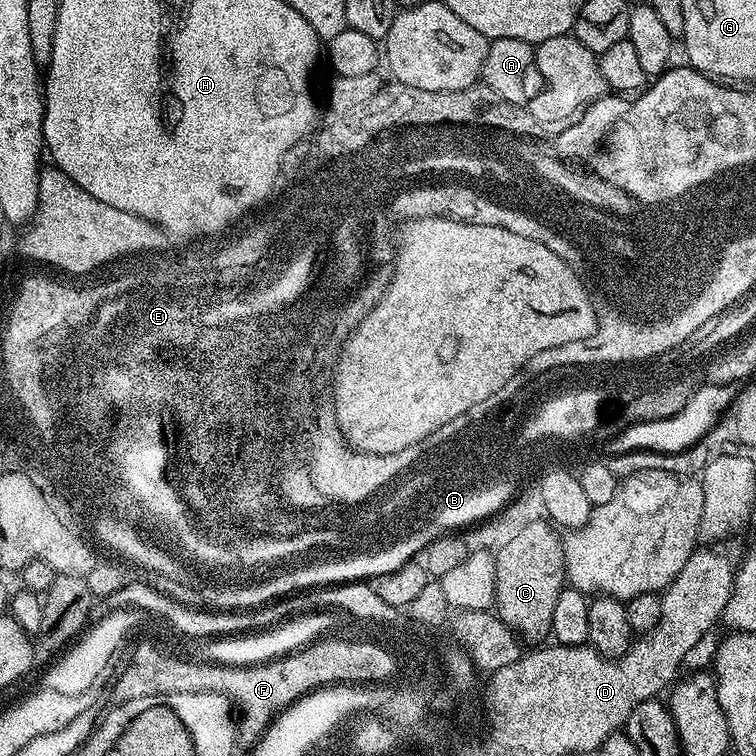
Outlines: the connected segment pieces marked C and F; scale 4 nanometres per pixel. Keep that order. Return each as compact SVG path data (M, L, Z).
M547 519L532 520L524 524L500 549L495 549L496 557L496 603L494 611L506 626L510 626L521 641L536 646L549 639L554 618L554 602L566 586L564 575L564 542L561 533Z
M352 644L352 648L332 648L332 656L328 656L328 652L324 652L324 648L312 648L312 656L308 656L308 660L304 660L304 664L300 664L300 668L268 668L264 663L259 663L250 664L248 667L235 667L231 671L221 671L214 668L189 666L182 675L182 680L188 678L188 682L182 686L188 686L188 692L221 692L223 696L233 701L238 709L236 725L238 744L241 749L248 750L260 740L265 729L275 720L276 716L301 696L316 689L327 688L328 685L371 682L375 677L384 676L389 672L389 668L392 668L392 662L384 652L371 647L363 650L361 644Z

